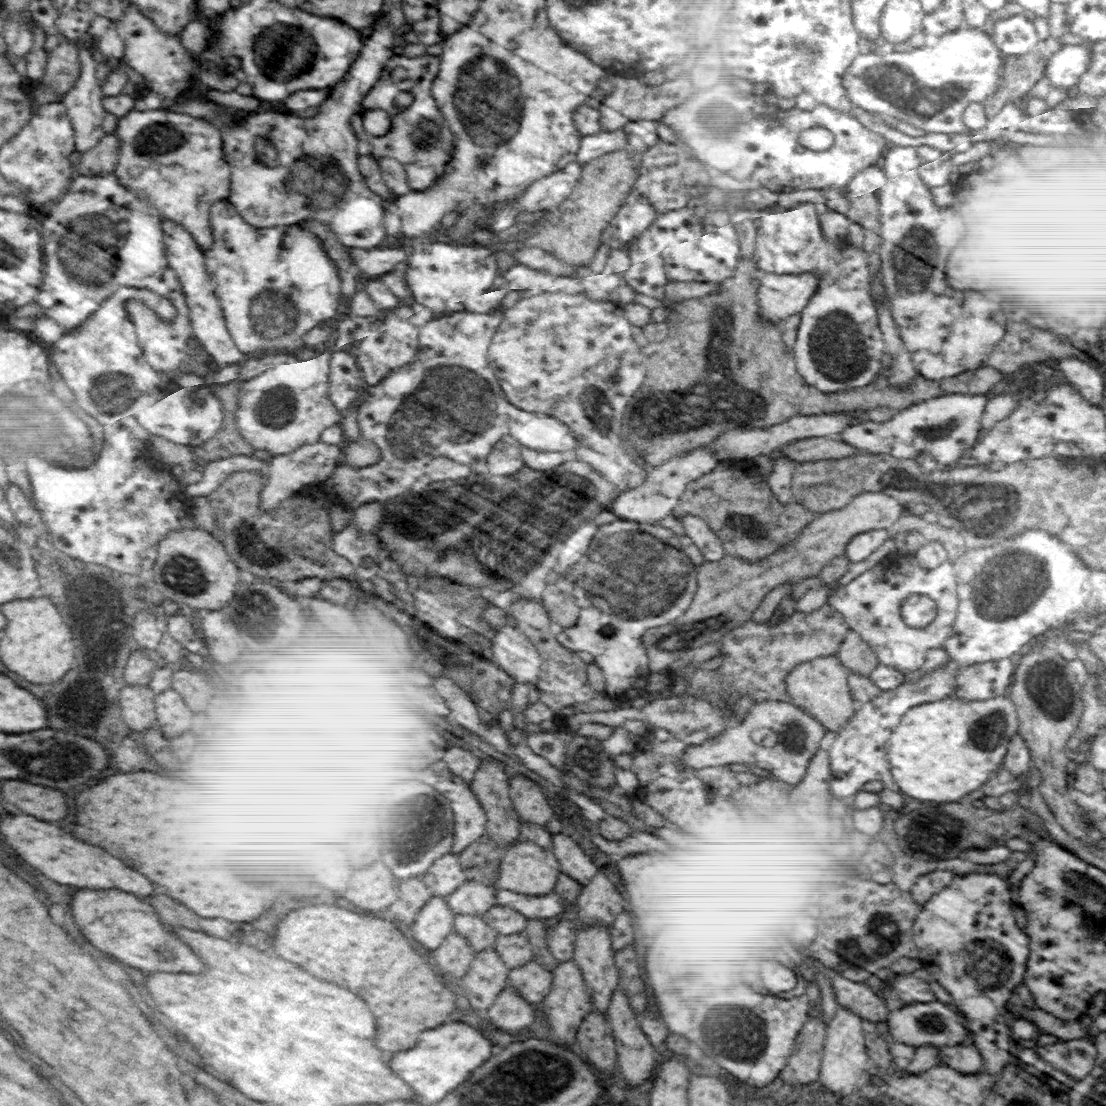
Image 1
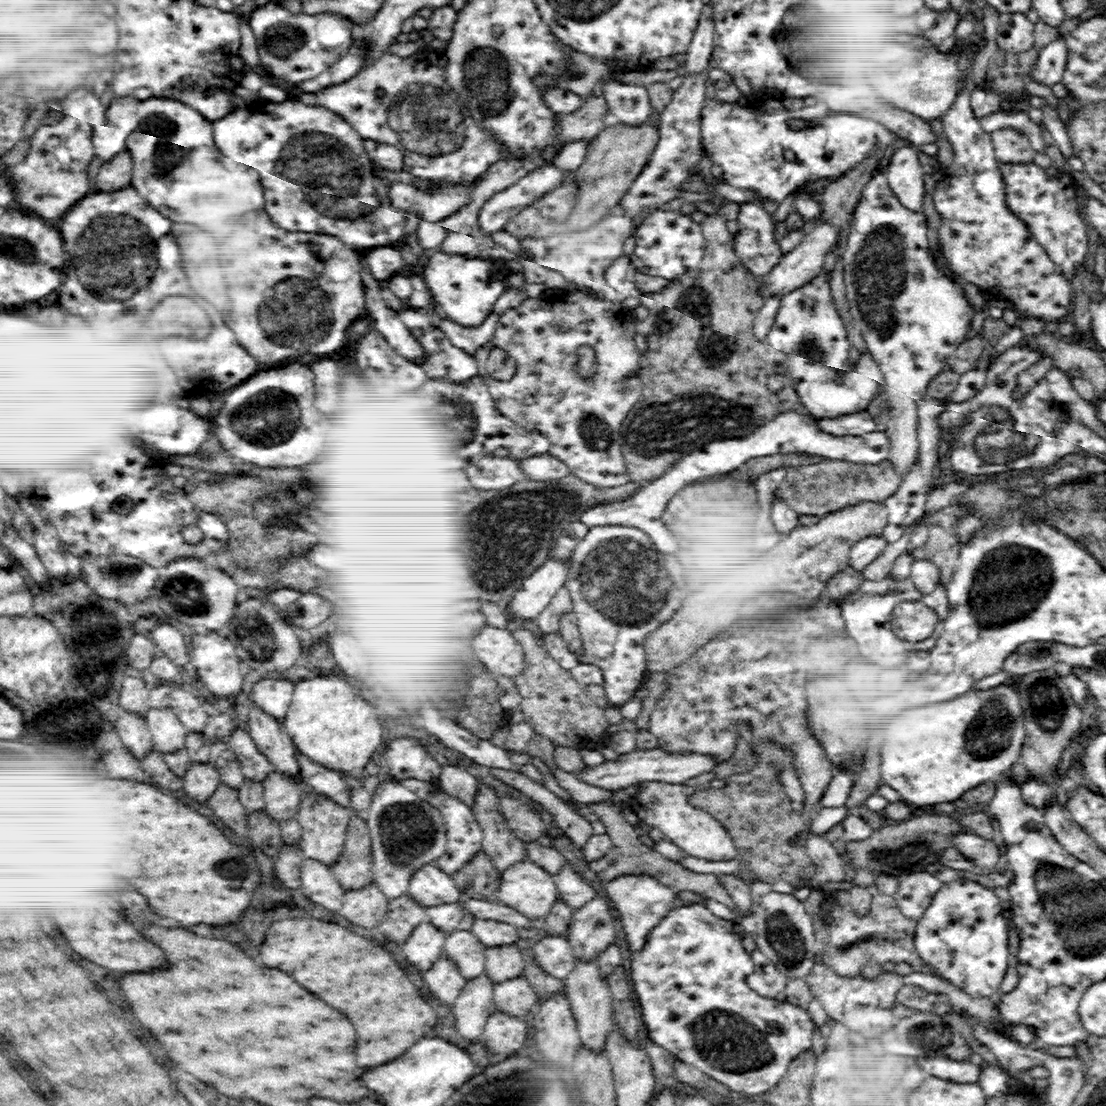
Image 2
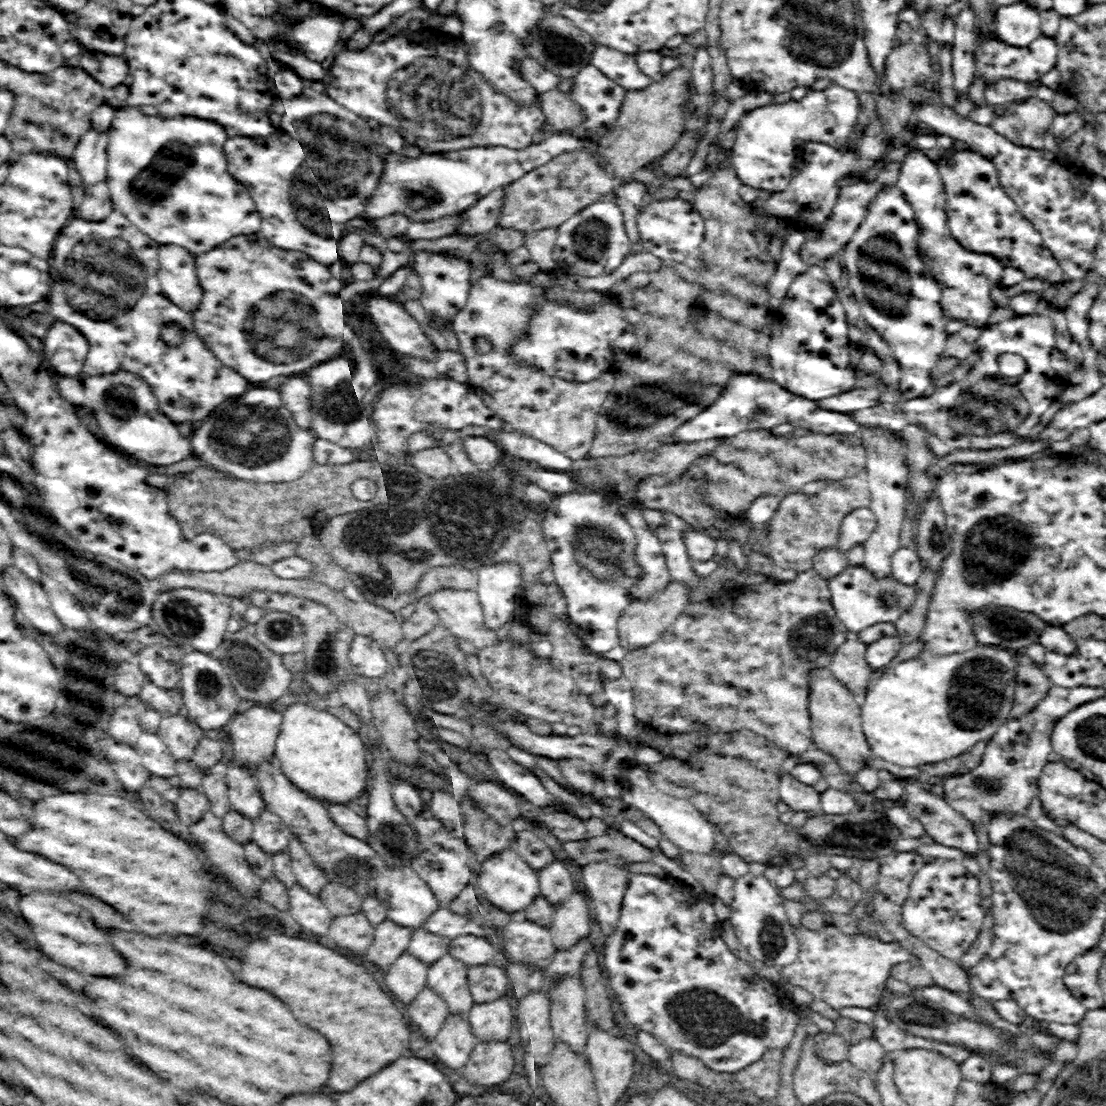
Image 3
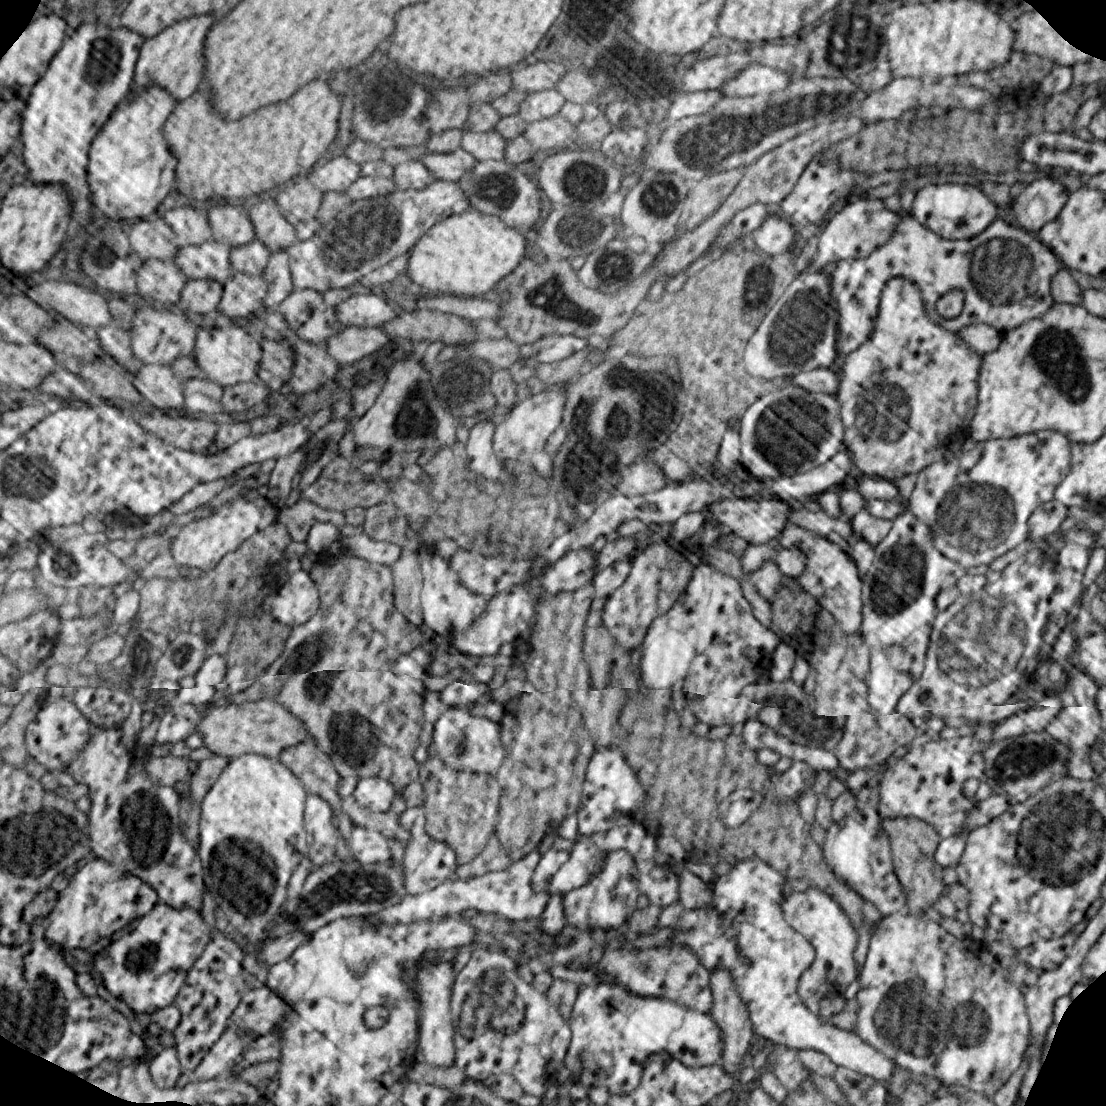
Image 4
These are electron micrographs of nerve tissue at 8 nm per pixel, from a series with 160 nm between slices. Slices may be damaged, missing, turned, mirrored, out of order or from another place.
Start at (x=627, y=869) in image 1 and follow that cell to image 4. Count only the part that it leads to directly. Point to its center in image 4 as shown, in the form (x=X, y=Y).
(x=190, y=434)

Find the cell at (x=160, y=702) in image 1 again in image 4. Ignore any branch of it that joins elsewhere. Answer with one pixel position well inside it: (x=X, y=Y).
(x=541, y=105)

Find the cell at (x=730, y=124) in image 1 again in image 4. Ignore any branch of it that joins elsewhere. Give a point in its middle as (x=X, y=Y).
(x=820, y=920)

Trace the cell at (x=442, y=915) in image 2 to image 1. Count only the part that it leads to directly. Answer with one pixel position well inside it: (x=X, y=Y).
(x=473, y=898)

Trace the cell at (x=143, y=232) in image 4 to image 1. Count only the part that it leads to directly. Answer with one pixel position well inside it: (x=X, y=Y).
(x=487, y=976)

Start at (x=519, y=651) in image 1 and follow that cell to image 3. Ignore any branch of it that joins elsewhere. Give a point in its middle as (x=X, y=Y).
(x=460, y=612)

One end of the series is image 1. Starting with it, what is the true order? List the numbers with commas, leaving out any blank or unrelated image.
1, 2, 3, 4

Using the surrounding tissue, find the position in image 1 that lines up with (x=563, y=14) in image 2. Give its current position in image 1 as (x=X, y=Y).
(x=561, y=23)

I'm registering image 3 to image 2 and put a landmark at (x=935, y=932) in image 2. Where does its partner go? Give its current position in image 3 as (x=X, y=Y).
(x=917, y=908)

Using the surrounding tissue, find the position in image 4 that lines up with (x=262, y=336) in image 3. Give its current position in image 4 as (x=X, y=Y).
(x=880, y=392)

